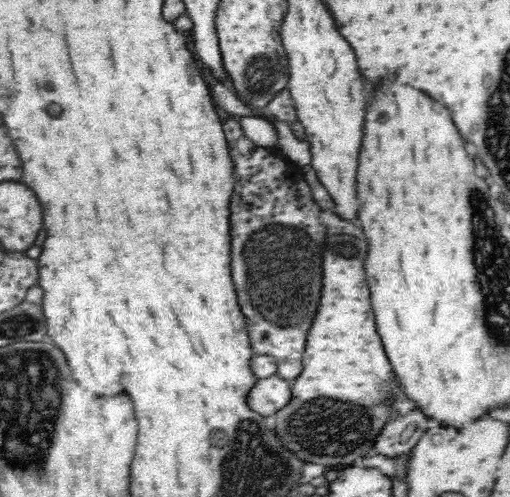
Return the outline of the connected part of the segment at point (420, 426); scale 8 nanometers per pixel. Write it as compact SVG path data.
M412 409L384 427L376 444L377 453L395 456L412 451L422 435L432 427L438 427L434 417L428 417L422 409Z

